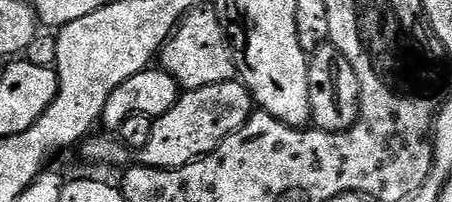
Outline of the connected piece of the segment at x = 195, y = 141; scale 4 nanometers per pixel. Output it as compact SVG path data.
M239 80L185 90L170 112L155 119L149 143L138 152L139 161L145 166L153 166L155 170L177 170L197 162L207 154L213 154L220 147L220 141L242 128L253 113L252 94Z

